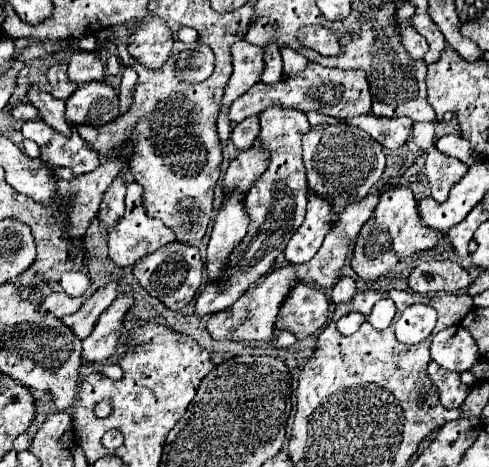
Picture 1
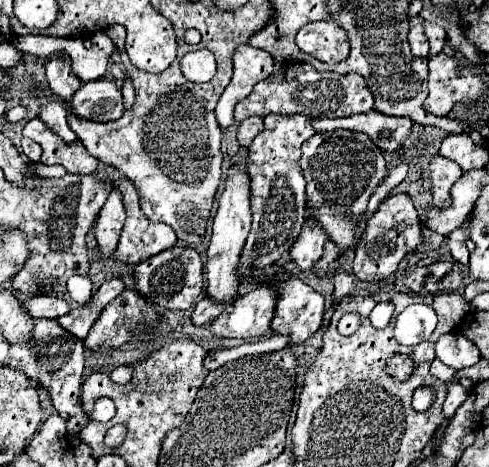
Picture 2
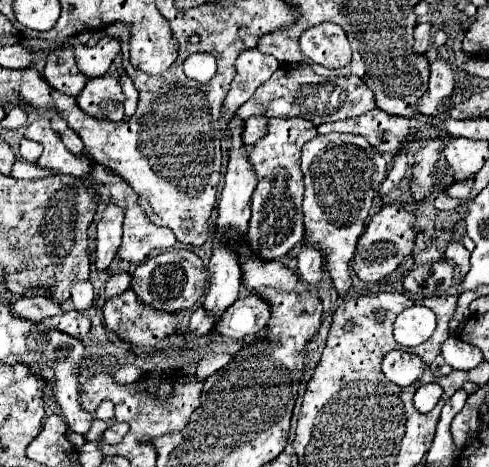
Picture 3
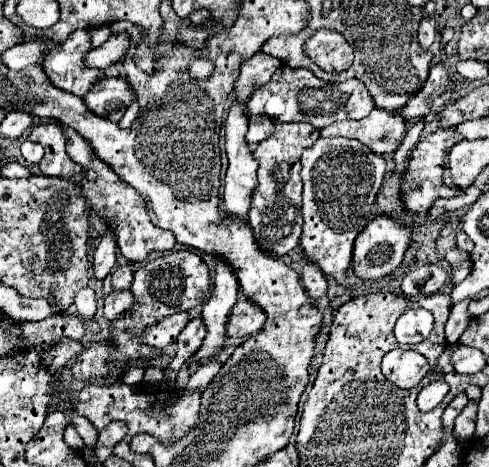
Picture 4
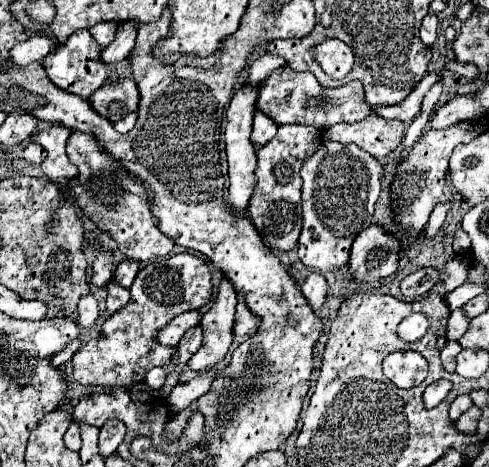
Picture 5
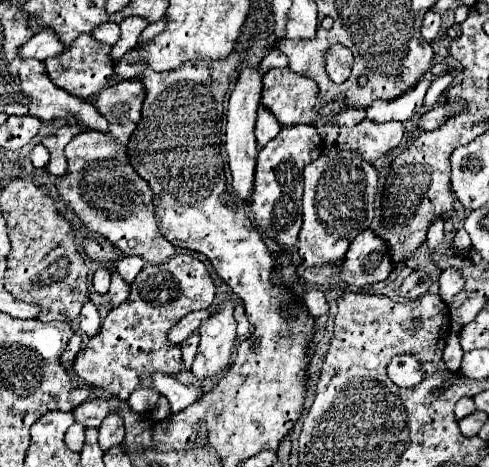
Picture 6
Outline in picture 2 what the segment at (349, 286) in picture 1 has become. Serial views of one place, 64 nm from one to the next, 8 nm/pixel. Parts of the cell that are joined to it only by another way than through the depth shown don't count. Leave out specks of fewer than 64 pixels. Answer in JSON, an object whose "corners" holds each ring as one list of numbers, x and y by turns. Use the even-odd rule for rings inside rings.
{"corners":[[342,270,334,274,334,284,334,298,344,298,354,290,354,278]]}

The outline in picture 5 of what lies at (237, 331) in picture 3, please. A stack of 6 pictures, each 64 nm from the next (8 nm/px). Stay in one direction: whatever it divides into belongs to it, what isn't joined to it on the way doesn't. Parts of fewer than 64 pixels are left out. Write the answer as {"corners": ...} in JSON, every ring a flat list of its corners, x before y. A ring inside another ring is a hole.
{"corners":[[238,302,236,318,234,318,234,336,252,336,258,332,262,318,250,312,246,302]]}

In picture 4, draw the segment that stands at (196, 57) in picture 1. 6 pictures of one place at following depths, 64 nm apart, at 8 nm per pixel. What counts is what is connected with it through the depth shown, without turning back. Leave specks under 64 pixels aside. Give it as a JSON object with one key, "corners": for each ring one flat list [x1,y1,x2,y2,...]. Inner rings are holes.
{"corners":[[194,58,190,62,188,72,192,78,208,78,208,74,214,72,214,64,212,64,212,60,206,60,206,58]]}

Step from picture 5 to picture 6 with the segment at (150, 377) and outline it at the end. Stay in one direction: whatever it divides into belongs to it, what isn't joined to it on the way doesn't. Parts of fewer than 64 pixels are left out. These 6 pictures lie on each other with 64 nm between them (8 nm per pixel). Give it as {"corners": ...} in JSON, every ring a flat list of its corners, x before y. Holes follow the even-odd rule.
{"corners":[[162,372,152,374,152,384,162,396,168,398,168,402,172,406,172,412,180,412,180,410,188,408,202,394,202,384,184,386,184,384,176,382,174,378,170,378,168,374,162,374]]}

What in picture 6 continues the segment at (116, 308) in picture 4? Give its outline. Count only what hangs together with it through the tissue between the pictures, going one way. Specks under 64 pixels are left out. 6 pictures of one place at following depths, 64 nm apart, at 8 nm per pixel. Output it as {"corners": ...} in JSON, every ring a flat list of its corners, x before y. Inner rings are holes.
{"corners":[[110,268,110,272,112,272,112,284,110,284,110,290,108,290,108,298,110,298,110,306,116,308,116,306,120,306,122,302,128,300,130,286,124,284,124,280,120,280,116,268]]}

